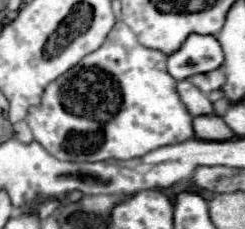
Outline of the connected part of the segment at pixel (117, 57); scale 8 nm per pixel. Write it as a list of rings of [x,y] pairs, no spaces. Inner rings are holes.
[[[117,21],[99,49],[85,55],[81,65],[75,65],[71,71],[49,83],[41,103],[31,107],[25,121],[29,123],[35,141],[61,161],[105,161],[141,157],[153,149],[191,139],[195,135],[193,115],[183,107],[177,93],[177,81],[167,73],[165,63],[167,55],[143,47],[131,29],[123,21]]]

